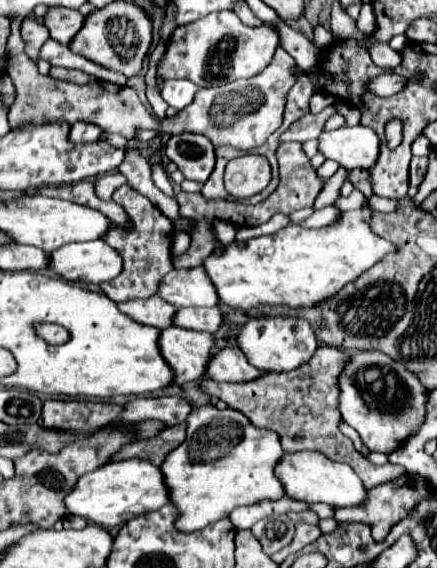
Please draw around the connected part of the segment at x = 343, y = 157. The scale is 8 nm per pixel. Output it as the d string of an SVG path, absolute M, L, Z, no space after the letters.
M342 126L318 138L318 152L346 170L370 168L378 158L378 136L366 126Z

